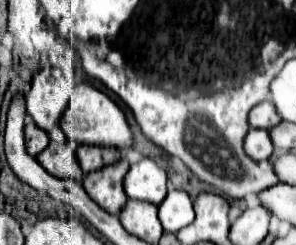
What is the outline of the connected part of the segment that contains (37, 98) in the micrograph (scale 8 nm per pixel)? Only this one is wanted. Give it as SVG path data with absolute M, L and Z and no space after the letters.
M42 69L34 75L30 91L26 93L26 109L36 125L46 133L60 127L72 87L74 85L64 81L64 77L60 77L54 69Z

